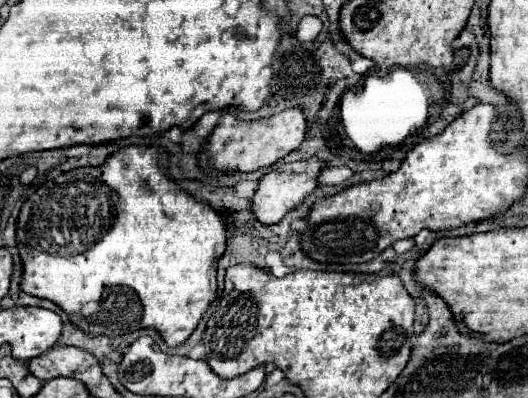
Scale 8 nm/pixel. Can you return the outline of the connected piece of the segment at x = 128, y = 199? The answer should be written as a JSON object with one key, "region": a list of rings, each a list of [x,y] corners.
{"region":[[[131,145],[119,151],[117,155],[109,157],[101,167],[81,167],[73,169],[69,173],[61,173],[55,179],[47,179],[35,193],[27,197],[27,201],[21,207],[19,219],[17,219],[17,249],[21,255],[23,263],[23,277],[21,277],[21,289],[33,297],[49,299],[55,305],[59,305],[71,319],[75,327],[79,327],[87,335],[105,335],[105,337],[117,337],[125,333],[133,333],[145,327],[155,329],[161,339],[169,347],[181,345],[197,327],[199,319],[211,305],[217,293],[217,261],[221,259],[225,251],[225,241],[227,241],[227,225],[223,219],[209,209],[209,205],[201,205],[199,201],[193,201],[187,193],[183,193],[169,177],[161,173],[161,165],[167,161],[167,155],[159,153],[155,147],[145,147],[145,145]]]}

